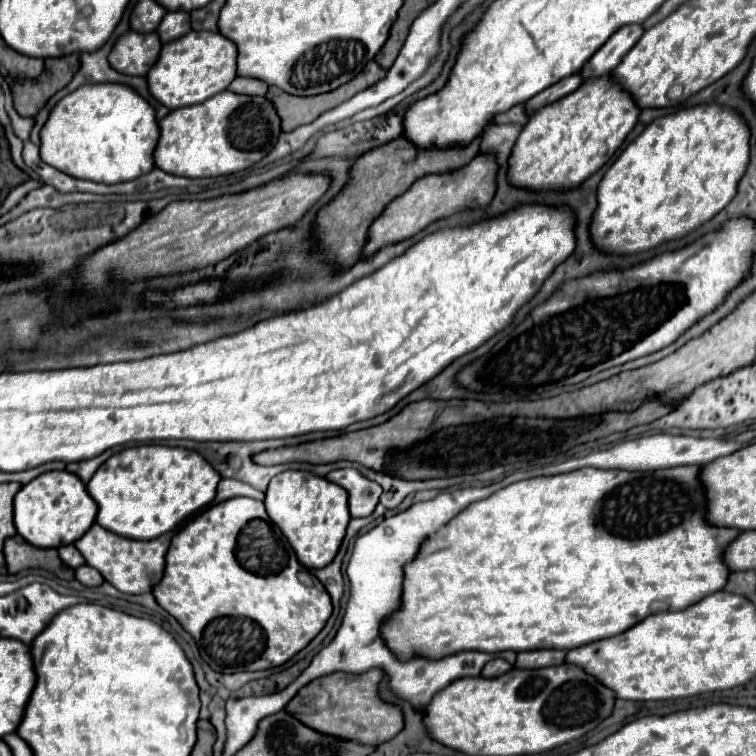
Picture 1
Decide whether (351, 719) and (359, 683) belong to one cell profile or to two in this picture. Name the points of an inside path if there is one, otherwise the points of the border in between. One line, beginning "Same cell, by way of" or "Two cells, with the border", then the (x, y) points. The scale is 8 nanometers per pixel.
Same cell, by way of (362, 702)

